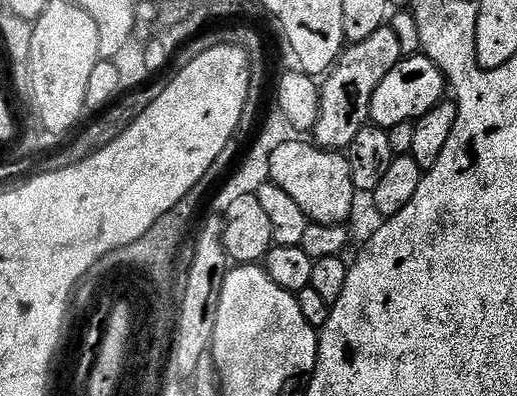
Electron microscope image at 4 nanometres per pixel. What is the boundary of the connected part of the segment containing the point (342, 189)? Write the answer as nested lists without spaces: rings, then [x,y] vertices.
[[[289,138],[282,146],[276,148],[270,160],[269,179],[296,199],[313,223],[341,225],[347,223],[346,219],[354,208],[356,189],[349,159],[341,151],[319,148],[313,142],[305,144],[302,140]]]

